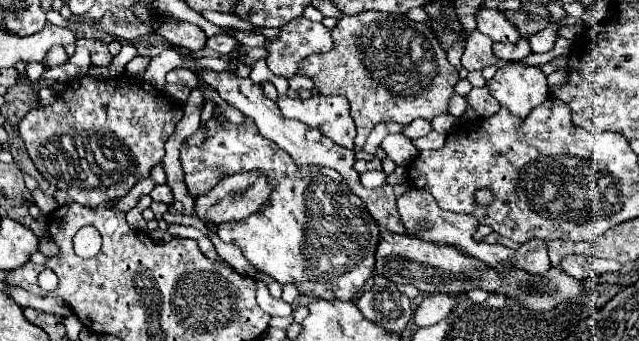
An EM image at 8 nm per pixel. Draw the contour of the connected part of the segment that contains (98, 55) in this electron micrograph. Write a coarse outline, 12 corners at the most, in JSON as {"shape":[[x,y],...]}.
{"shape":[[77,40],[91,52],[91,64],[107,66],[113,56],[101,40]]}

